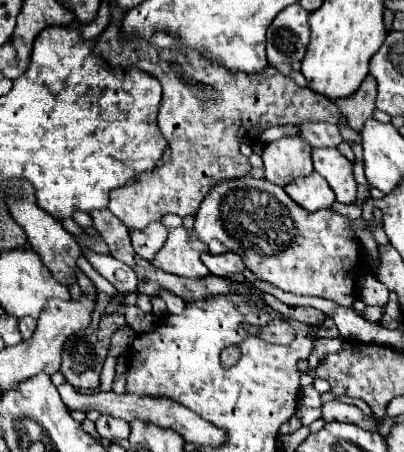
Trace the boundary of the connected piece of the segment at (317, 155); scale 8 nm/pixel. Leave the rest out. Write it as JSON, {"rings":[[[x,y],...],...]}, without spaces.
{"rings":[[[314,148],[312,160],[314,170],[318,170],[322,178],[326,178],[336,194],[336,200],[342,204],[354,204],[356,180],[352,176],[352,164],[336,148]]]}

